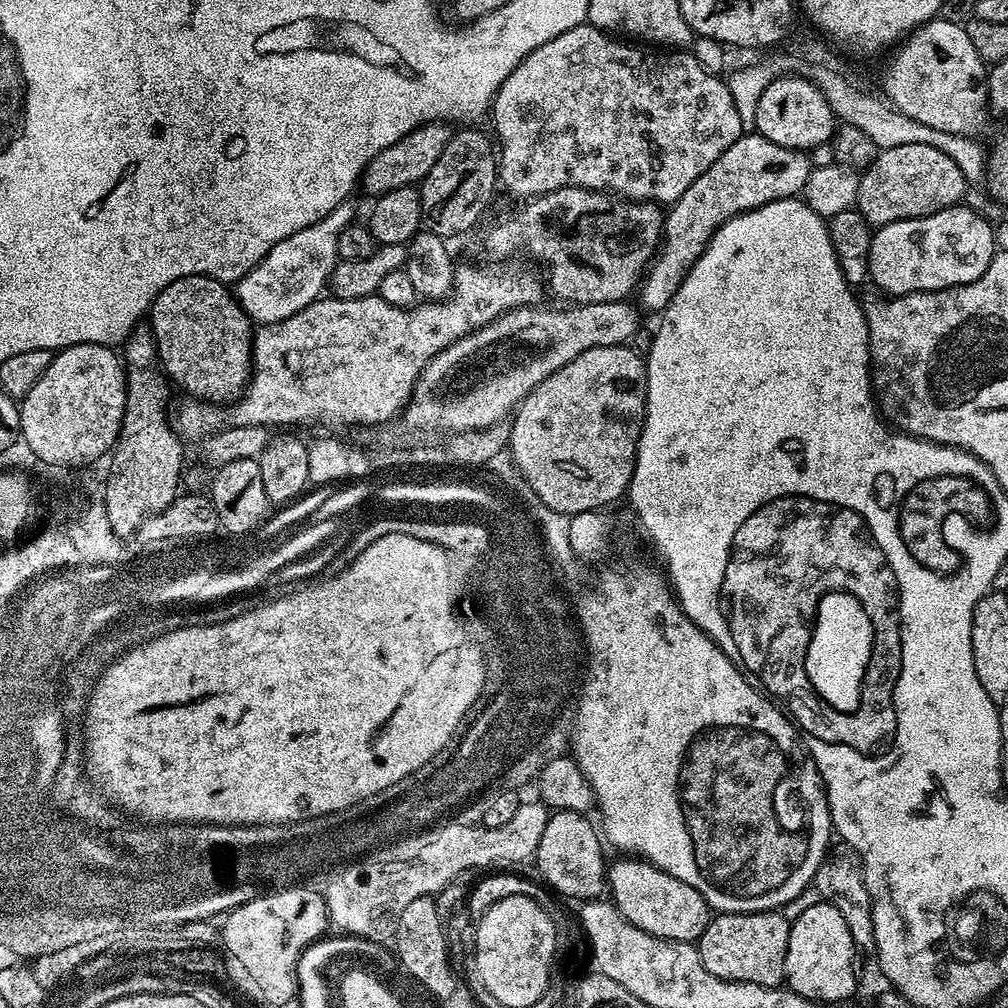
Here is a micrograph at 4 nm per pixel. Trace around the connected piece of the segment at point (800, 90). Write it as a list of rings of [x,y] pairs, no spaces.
[[[780,74],[762,90],[762,98],[758,98],[755,131],[770,142],[778,142],[778,146],[813,150],[819,144],[827,145],[831,141],[834,117],[826,98],[822,98],[822,90],[803,74]]]

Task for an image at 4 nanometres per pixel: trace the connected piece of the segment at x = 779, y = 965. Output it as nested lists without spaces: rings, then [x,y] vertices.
[[[773,910],[770,912],[721,912],[713,915],[711,919],[709,919],[706,930],[702,933],[698,941],[702,966],[706,966],[706,970],[710,970],[710,974],[714,974],[714,978],[733,980],[734,982],[754,982],[758,986],[770,986],[771,988],[781,987],[786,980],[784,974],[784,971],[786,970],[786,946],[788,945],[790,930],[792,929],[789,917],[784,917],[784,914],[783,911]]]

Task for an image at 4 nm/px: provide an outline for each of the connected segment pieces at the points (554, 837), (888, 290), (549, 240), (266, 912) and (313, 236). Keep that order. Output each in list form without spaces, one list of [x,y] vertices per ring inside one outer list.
[[[553,811],[546,822],[546,830],[542,830],[534,857],[534,865],[540,871],[539,879],[549,889],[557,893],[560,891],[564,896],[573,896],[576,902],[594,900],[603,897],[606,892],[605,845],[598,828],[596,833],[595,826],[588,819],[582,812]]]
[[[965,206],[938,210],[913,220],[881,224],[872,233],[868,267],[871,283],[876,283],[881,293],[894,297],[911,292],[937,292],[974,282],[986,274],[998,251],[991,226],[987,219]]]
[[[559,188],[527,201],[521,212],[500,220],[484,236],[484,252],[496,262],[511,256],[533,256],[544,267],[548,284],[557,301],[572,306],[628,300],[637,291],[642,277],[652,263],[664,234],[661,205],[633,202],[606,192],[592,192],[589,188]]]
[[[293,886],[254,898],[232,909],[222,920],[224,948],[229,958],[241,968],[239,971],[249,985],[262,994],[265,1005],[288,1004],[297,999],[300,980],[296,971],[302,954],[330,928],[328,907],[323,895],[317,889],[315,892],[312,888],[304,887]]]
[[[348,202],[338,205],[326,218],[276,243],[258,266],[237,281],[238,290],[234,294],[253,323],[276,324],[321,299],[320,291],[329,287],[338,263],[338,234],[354,220],[350,205]]]

